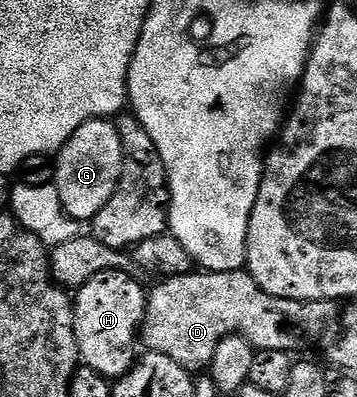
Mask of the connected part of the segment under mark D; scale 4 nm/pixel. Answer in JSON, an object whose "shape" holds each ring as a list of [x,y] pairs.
{"shape":[[[243,268],[233,270],[232,272],[191,272],[189,274],[175,274],[166,276],[161,279],[162,282],[155,290],[149,291],[146,299],[146,315],[142,321],[142,329],[140,331],[141,345],[146,345],[147,351],[163,354],[172,360],[176,360],[176,364],[180,364],[185,370],[191,372],[202,372],[207,369],[212,360],[212,356],[216,356],[216,347],[220,345],[220,340],[224,340],[233,334],[244,336],[254,345],[255,351],[260,350],[289,350],[297,351],[298,342],[318,342],[321,338],[326,338],[330,334],[330,329],[338,322],[338,306],[332,302],[297,302],[296,300],[284,300],[280,296],[268,296],[268,292],[264,292],[264,288],[260,288],[260,284],[256,284],[256,280],[251,276],[249,270]]]}

